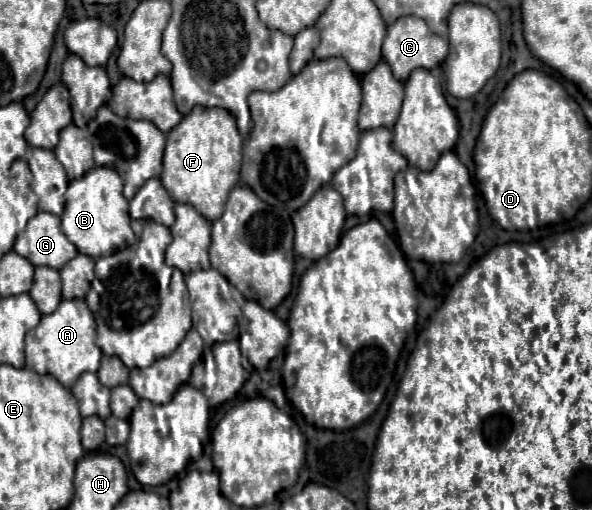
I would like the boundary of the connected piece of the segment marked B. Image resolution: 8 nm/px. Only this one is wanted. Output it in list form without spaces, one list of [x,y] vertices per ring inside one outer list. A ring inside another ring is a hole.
[[[92,168],[80,180],[72,180],[66,190],[66,208],[62,214],[62,230],[80,254],[94,260],[114,254],[120,248],[132,246],[136,236],[130,228],[128,200],[122,194],[122,178],[112,168]]]

